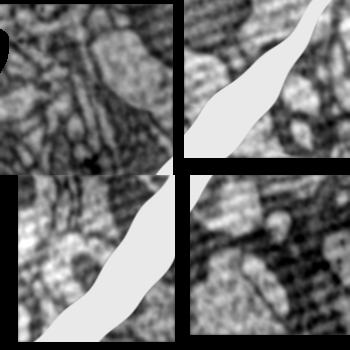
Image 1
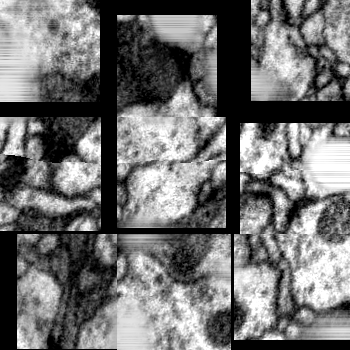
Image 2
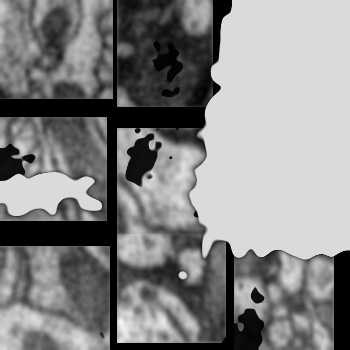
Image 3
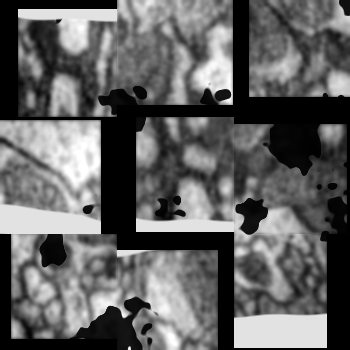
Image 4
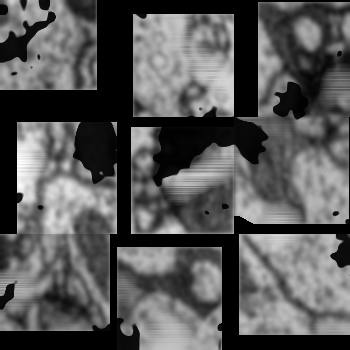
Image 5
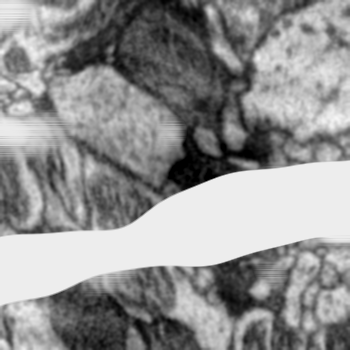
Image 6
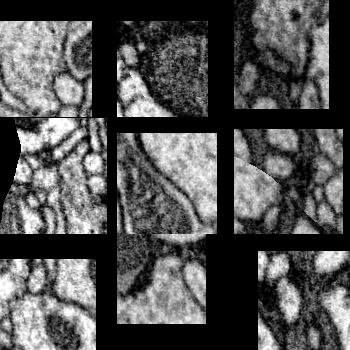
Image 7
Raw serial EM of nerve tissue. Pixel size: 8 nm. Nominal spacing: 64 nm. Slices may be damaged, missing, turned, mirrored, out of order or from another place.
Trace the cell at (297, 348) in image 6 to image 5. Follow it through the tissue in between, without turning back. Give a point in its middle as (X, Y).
(343, 148)

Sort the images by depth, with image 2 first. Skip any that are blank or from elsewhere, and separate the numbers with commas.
2, 5, 3, 1, 7, 4, 6

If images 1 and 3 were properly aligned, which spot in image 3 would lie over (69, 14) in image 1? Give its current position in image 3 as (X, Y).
(74, 64)

